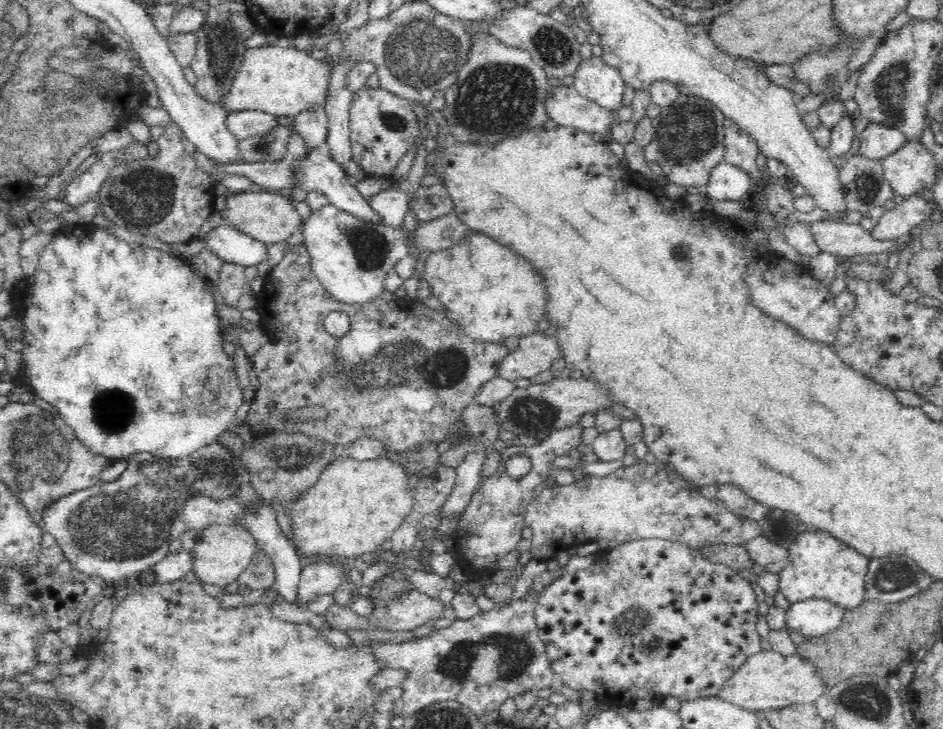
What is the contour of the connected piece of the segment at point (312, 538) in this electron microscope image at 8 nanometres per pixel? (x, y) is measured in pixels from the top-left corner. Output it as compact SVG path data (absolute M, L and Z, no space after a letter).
M344 456L339 459L334 460L332 464L329 464L326 467L326 470L320 475L320 480L318 484L309 488L296 502L295 505L291 508L291 511L288 512L291 515L292 522L292 531L293 539L292 543L295 545L297 552L303 554L304 556L324 556L324 557L344 557L347 559L354 560L362 554L374 552L381 548L382 542L386 540L391 540L392 533L401 525L404 524L404 521L407 519L407 516L414 510L416 506L415 488L410 486L410 480L408 470L401 465L399 462L392 462L388 457L378 457L374 460L356 460L355 458Z

